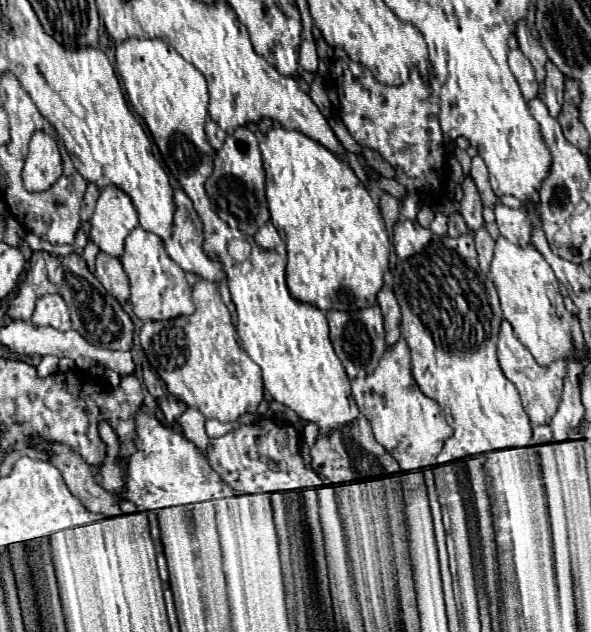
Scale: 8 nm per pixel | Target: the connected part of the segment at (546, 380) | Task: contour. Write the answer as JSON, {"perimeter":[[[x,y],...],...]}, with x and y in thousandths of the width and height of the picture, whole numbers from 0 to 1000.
{"perimeter":[[[858,506],[848,509],[848,525],[844,525],[844,541],[841,541],[841,566],[851,592],[875,611],[885,646],[895,655],[895,665],[902,674],[919,674],[929,671],[932,661],[942,652],[942,642],[949,636],[949,617],[953,617],[953,601],[956,601],[956,585],[959,585],[959,566],[946,566],[932,573],[929,579],[909,576],[909,570],[895,560],[895,554],[875,538],[868,528],[868,519]]]}

